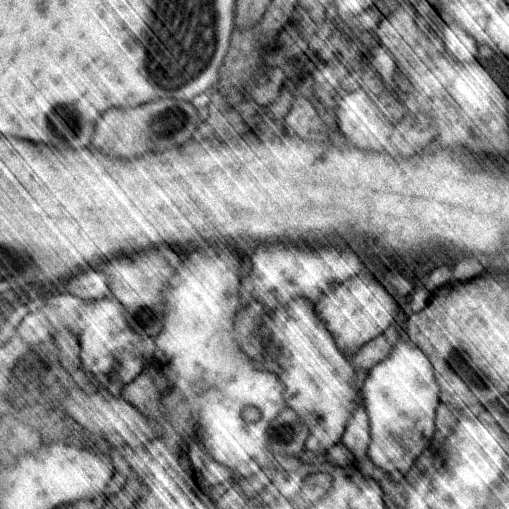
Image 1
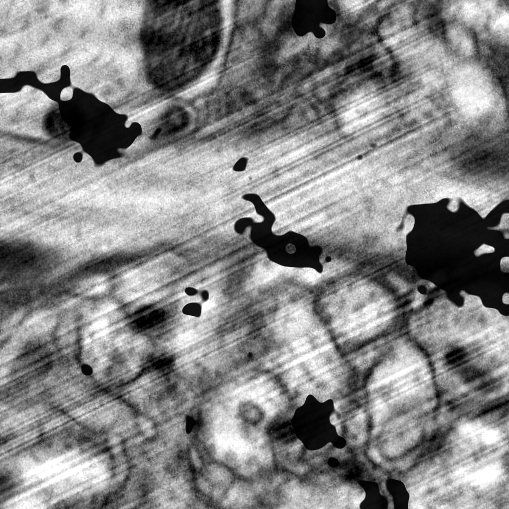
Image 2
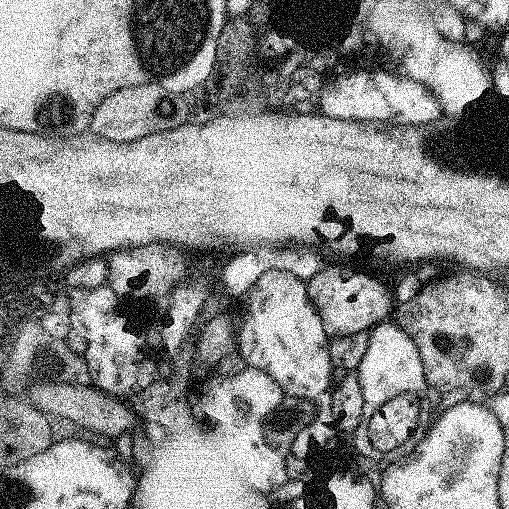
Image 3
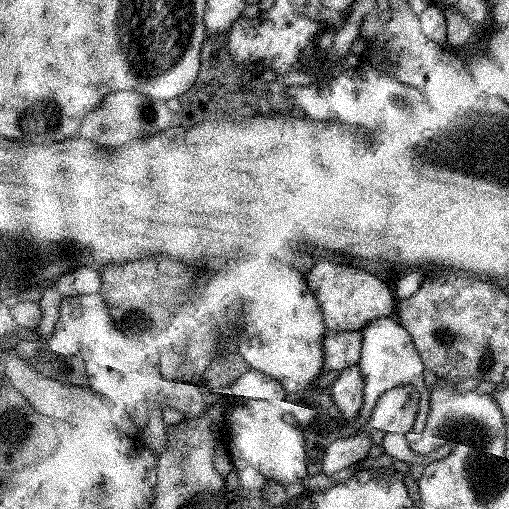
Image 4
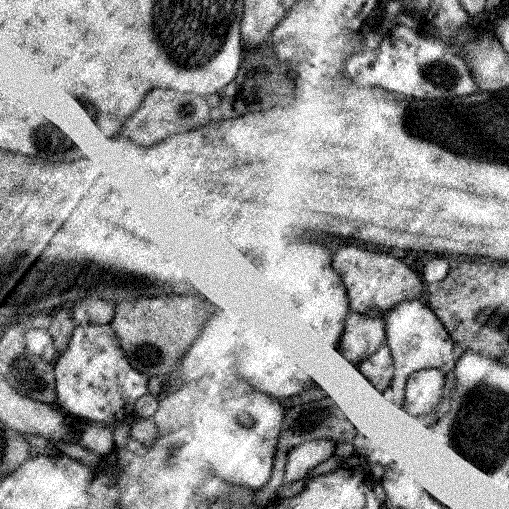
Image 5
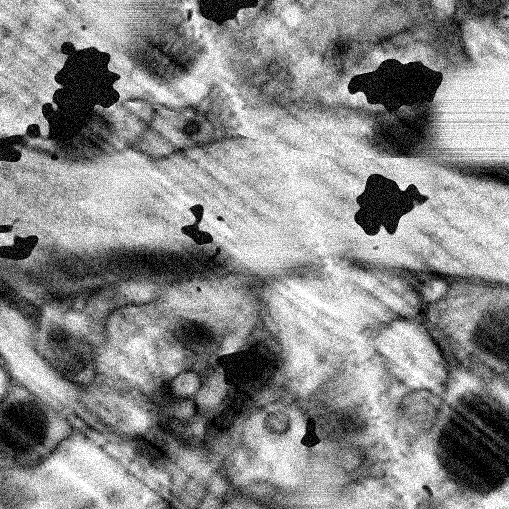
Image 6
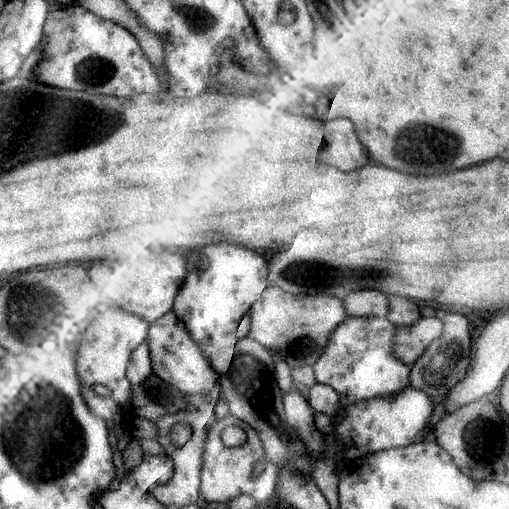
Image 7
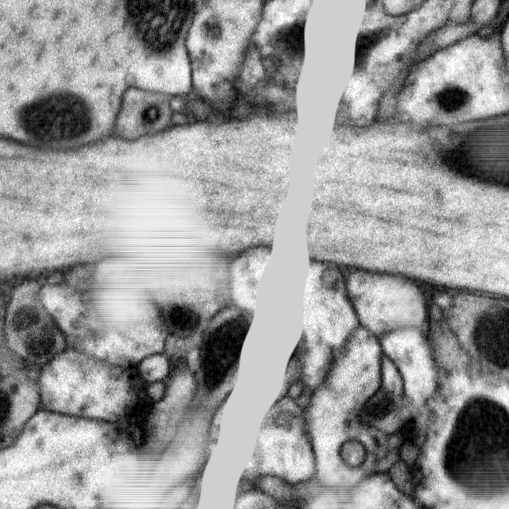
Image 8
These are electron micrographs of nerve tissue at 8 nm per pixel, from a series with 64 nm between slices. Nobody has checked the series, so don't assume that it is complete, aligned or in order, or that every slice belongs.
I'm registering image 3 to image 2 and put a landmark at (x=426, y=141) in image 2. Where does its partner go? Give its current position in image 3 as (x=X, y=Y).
(x=416, y=133)

